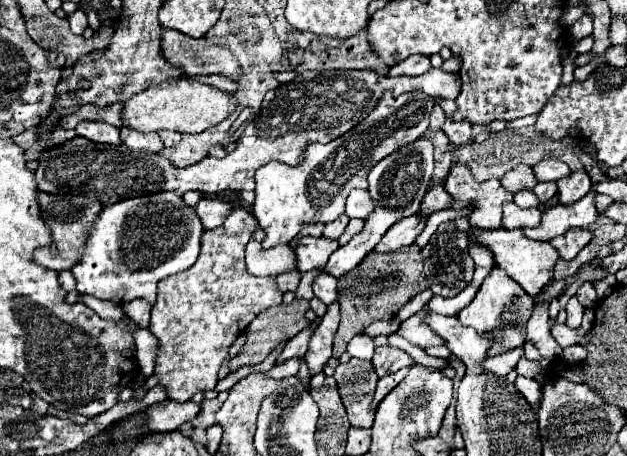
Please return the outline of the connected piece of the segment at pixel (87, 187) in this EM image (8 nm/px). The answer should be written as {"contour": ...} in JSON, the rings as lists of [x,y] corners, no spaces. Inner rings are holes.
{"contour":[[[434,67],[418,77],[382,77],[372,69],[320,73],[304,71],[290,83],[278,85],[266,93],[266,101],[262,103],[260,113],[240,135],[236,149],[224,159],[208,155],[196,165],[174,167],[166,157],[160,157],[158,153],[130,151],[124,145],[104,145],[92,143],[84,137],[74,137],[40,153],[34,179],[40,191],[98,197],[102,205],[112,205],[120,199],[162,191],[172,191],[178,195],[184,195],[186,191],[200,191],[204,195],[214,195],[226,189],[254,189],[256,169],[264,167],[270,161],[298,165],[308,143],[330,143],[332,139],[344,135],[354,125],[364,121],[364,117],[368,117],[368,113],[378,105],[380,97],[386,91],[392,91],[396,95],[404,91],[422,91],[434,99],[456,99],[460,93],[460,77],[458,73],[444,73],[442,69]]]}

